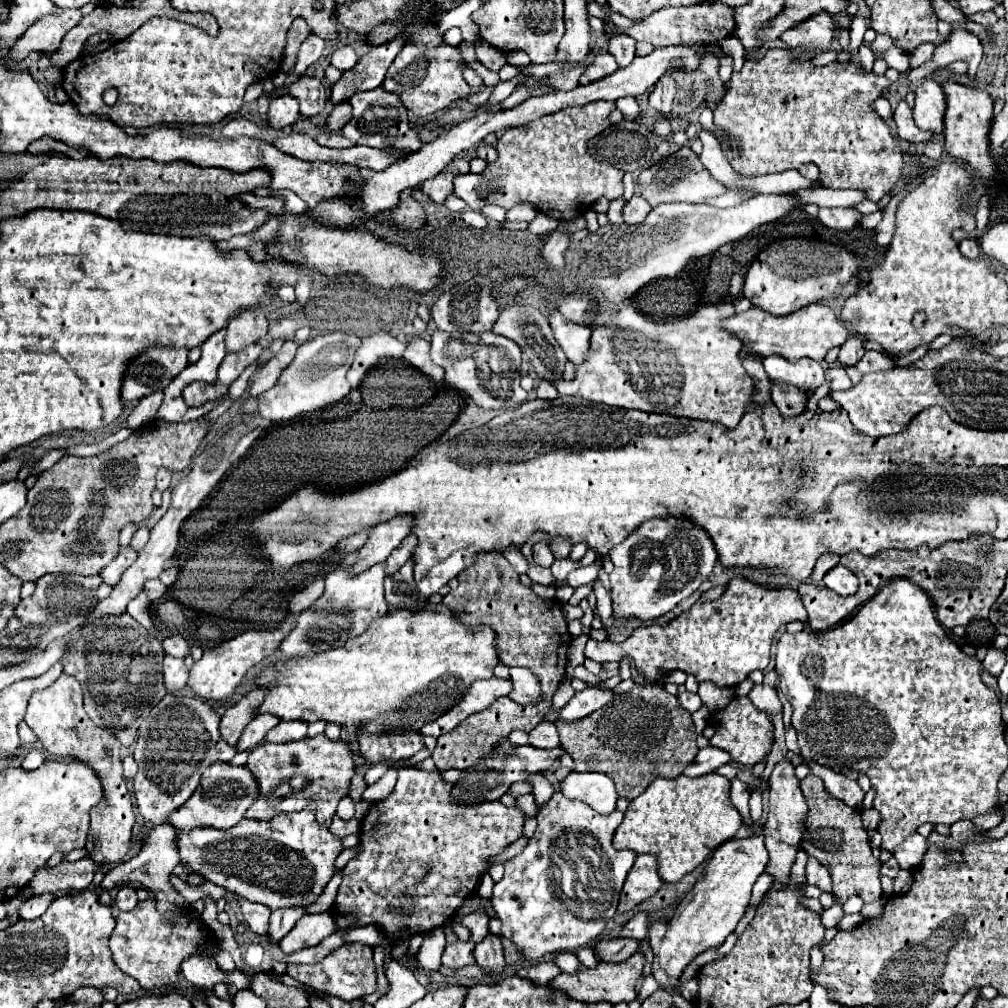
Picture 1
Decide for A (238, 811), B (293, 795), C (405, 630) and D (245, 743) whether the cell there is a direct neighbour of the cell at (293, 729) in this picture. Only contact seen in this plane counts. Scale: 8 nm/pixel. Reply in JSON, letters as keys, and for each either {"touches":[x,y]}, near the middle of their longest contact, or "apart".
{"A":"apart","B":{"touches":[286,742]},"C":{"touches":[296,719]},"D":{"touches":[270,730]}}

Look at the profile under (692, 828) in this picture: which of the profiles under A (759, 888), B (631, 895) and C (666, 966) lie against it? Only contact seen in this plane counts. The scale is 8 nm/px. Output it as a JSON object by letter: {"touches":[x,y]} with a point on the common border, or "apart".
{"A":"apart","B":{"touches":[656,862]},"C":{"touches":[717,847]}}

